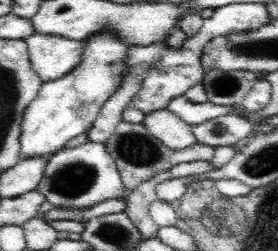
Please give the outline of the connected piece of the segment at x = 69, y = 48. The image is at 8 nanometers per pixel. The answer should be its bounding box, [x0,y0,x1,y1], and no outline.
[25,34,83,82]

